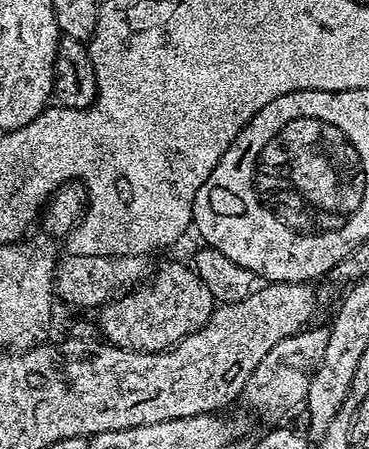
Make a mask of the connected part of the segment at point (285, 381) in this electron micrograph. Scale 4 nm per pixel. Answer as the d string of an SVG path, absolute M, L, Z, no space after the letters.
M305 327L299 333L282 339L282 343L274 343L270 352L254 367L254 375L246 379L246 387L242 394L245 401L262 420L265 426L276 427L291 409L296 409L308 400L310 383L318 371L318 363L322 363L322 355L326 355L326 343L330 343L328 329L312 329Z

